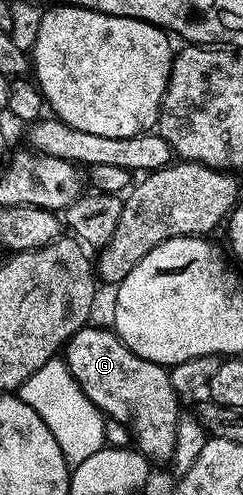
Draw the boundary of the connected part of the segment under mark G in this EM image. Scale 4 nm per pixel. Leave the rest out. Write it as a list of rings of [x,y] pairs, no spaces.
[[[90,328],[79,329],[66,342],[64,360],[68,371],[72,371],[84,395],[101,413],[126,426],[131,442],[147,461],[169,462],[176,447],[180,394],[172,387],[167,366],[136,355],[109,328]]]

